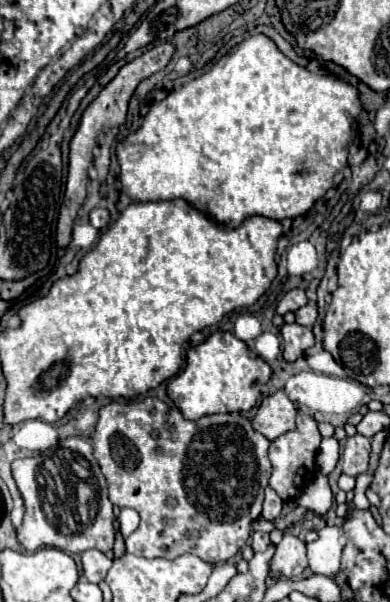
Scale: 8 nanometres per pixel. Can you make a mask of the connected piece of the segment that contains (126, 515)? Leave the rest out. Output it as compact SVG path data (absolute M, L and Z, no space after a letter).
M122 509L119 516L120 531L126 539L139 525L139 514L132 509Z

